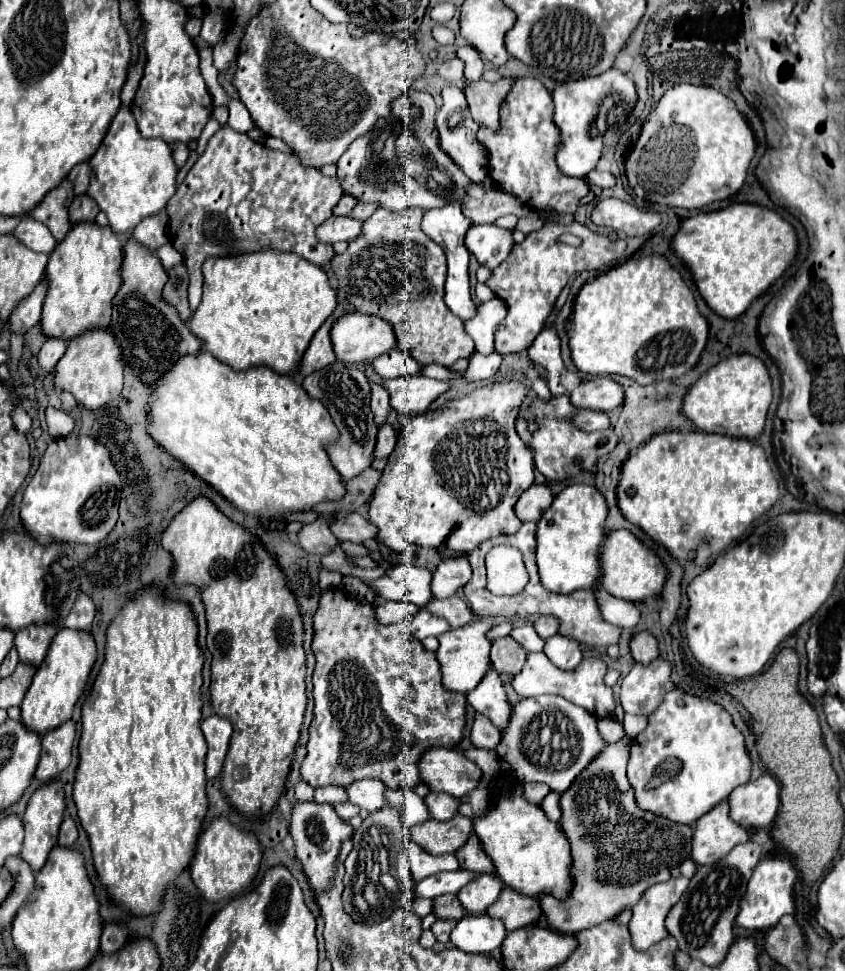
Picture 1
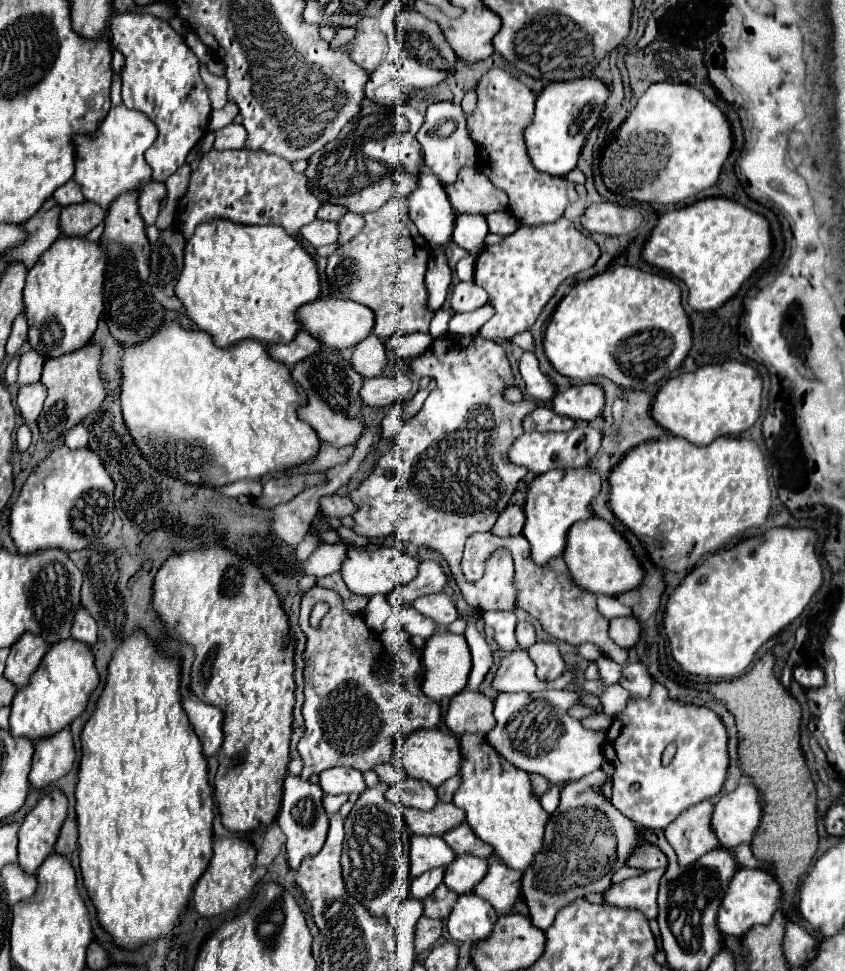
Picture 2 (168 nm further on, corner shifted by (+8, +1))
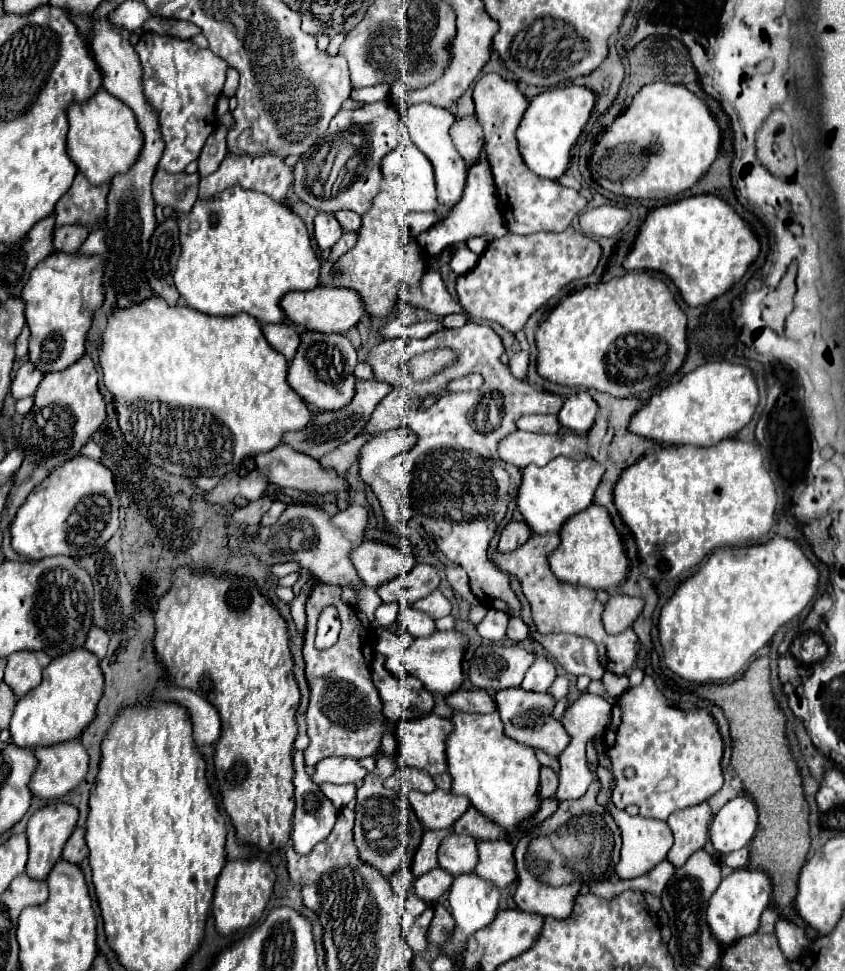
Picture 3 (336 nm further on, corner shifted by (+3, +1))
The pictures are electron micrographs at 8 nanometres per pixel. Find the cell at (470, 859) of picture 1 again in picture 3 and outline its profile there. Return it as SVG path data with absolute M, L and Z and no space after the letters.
M468 808L460 820L452 826L456 834L468 834L476 840L496 840L502 834L502 828L498 824L492 824L482 812L476 812L476 808Z

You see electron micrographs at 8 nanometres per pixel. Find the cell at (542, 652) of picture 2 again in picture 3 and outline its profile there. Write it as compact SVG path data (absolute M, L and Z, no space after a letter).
M536 656L534 664L526 672L520 688L528 690L528 692L546 692L548 686L554 682L554 678L556 678L554 664L544 656Z

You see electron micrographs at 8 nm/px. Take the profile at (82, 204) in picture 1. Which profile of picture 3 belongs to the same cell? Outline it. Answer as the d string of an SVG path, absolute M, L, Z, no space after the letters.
M62 226L54 230L54 250L64 252L64 254L74 254L82 246L82 242L88 238L88 230L82 226Z

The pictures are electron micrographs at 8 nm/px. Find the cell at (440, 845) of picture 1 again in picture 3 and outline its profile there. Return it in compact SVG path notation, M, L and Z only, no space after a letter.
M436 788L430 794L410 790L408 800L426 830L452 828L452 824L470 806L470 800L466 796L456 796L456 794L444 792L440 788Z

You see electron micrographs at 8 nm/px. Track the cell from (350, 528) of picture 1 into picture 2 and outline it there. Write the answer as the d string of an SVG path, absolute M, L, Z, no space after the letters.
M333 494L333 496L325 496L321 498L321 512L329 514L331 518L345 518L345 516L353 516L357 512L355 504L349 500L349 496L343 494Z

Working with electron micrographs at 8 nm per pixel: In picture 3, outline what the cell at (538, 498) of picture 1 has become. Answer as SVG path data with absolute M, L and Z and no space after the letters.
M510 522L502 534L500 534L500 542L498 542L498 552L512 552L516 548L520 548L528 538L530 538L530 528L524 522Z

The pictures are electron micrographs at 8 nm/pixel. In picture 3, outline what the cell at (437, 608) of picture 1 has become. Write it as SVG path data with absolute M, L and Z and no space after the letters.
M436 590L430 596L414 602L412 608L418 608L420 612L426 612L428 616L432 616L436 620L436 618L442 618L442 616L448 616L450 610L452 610L452 604L448 602L448 598L440 590Z

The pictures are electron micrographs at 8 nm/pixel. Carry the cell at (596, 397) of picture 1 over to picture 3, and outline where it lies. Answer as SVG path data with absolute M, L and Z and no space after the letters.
M578 392L566 398L562 410L558 412L558 422L576 434L586 434L592 428L596 414L598 404L592 396L588 392Z

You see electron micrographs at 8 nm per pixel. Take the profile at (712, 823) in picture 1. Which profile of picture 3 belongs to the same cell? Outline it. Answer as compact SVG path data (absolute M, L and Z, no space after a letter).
M702 802L692 808L682 808L668 818L668 826L674 834L674 844L666 856L674 866L684 866L684 862L696 852L702 850L708 838L708 824L712 822L712 810L708 802Z

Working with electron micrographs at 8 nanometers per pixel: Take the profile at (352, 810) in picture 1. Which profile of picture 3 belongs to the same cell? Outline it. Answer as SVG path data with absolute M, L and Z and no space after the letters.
M322 784L320 788L336 808L344 808L356 796L354 784Z

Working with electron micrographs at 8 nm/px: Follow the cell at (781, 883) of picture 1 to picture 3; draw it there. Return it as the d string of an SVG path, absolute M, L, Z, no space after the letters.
M740 868L740 870L732 870L730 874L726 874L720 880L716 892L708 900L706 920L708 920L708 928L712 936L716 936L720 944L730 946L742 936L756 932L760 926L760 914L770 906L770 896L772 896L772 884L764 872Z

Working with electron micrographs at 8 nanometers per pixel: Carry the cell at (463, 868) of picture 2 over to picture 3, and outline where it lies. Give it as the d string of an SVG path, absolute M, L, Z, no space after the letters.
M452 832L452 836L448 836L444 844L440 844L438 864L452 876L472 872L476 862L478 862L478 850L476 840L472 840L472 836L456 836L456 832Z

